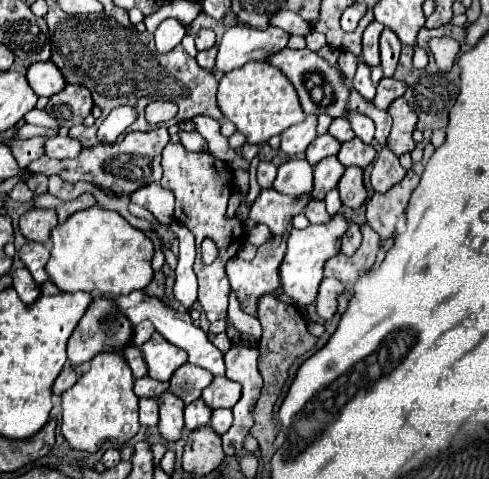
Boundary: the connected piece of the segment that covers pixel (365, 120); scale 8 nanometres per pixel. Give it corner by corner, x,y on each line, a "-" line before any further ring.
348,110
348,116
346,116
346,118
348,118
352,130
356,132
356,136
358,136
362,142
370,144
370,142
374,140
374,122
372,122
368,116

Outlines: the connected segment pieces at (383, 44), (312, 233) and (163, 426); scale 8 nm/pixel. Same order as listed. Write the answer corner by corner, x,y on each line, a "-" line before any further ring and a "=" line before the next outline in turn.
384,28
382,36
380,36
380,66
384,70
384,76
392,76
398,64
398,56
400,56
400,40
398,36
390,30
=
340,214
330,218
328,224
310,224
304,230
292,230
288,238
288,250
280,264
280,288
286,296
290,296
298,308
308,306
316,300
318,286
322,280
324,262
340,252
340,238
348,228
348,220
=
164,392
164,396
158,398
158,406
160,406
160,422
158,422
158,430
162,434
164,440
168,442
176,442
182,438
182,428
184,428
184,402
174,396
172,392

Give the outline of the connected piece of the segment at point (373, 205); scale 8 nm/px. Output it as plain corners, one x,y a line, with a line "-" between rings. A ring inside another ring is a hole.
408,170
402,184
396,184
394,188
390,188
384,194
374,192
372,198
366,202
366,220
380,234
382,240
396,232
396,222
404,214
408,192
412,192
418,180
420,178
412,170

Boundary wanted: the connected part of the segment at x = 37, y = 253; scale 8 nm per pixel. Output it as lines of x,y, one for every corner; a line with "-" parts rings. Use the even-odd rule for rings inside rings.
26,242
26,244
18,250
18,256
20,256
20,260
22,260
24,266
30,270
32,278
34,278
38,284
42,284
42,282
48,280
44,266
46,266
46,262
48,262
48,258
50,258
50,250
48,250
46,244

